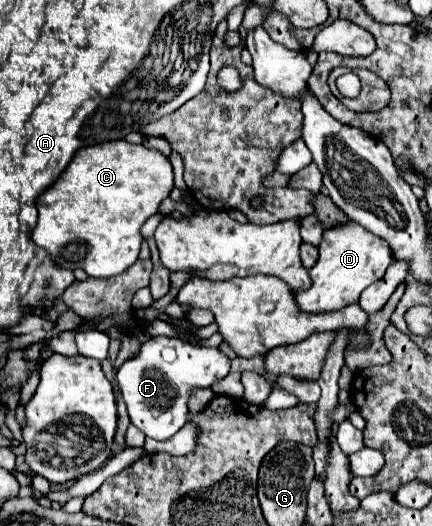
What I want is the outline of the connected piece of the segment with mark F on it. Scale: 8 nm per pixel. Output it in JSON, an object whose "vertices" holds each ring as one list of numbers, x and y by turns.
{"vertices":[[156,336,116,370,116,384,128,406,130,422,148,438,166,440,188,420,188,400,198,388,212,388,228,374,230,360,218,348,202,348,184,340]]}

